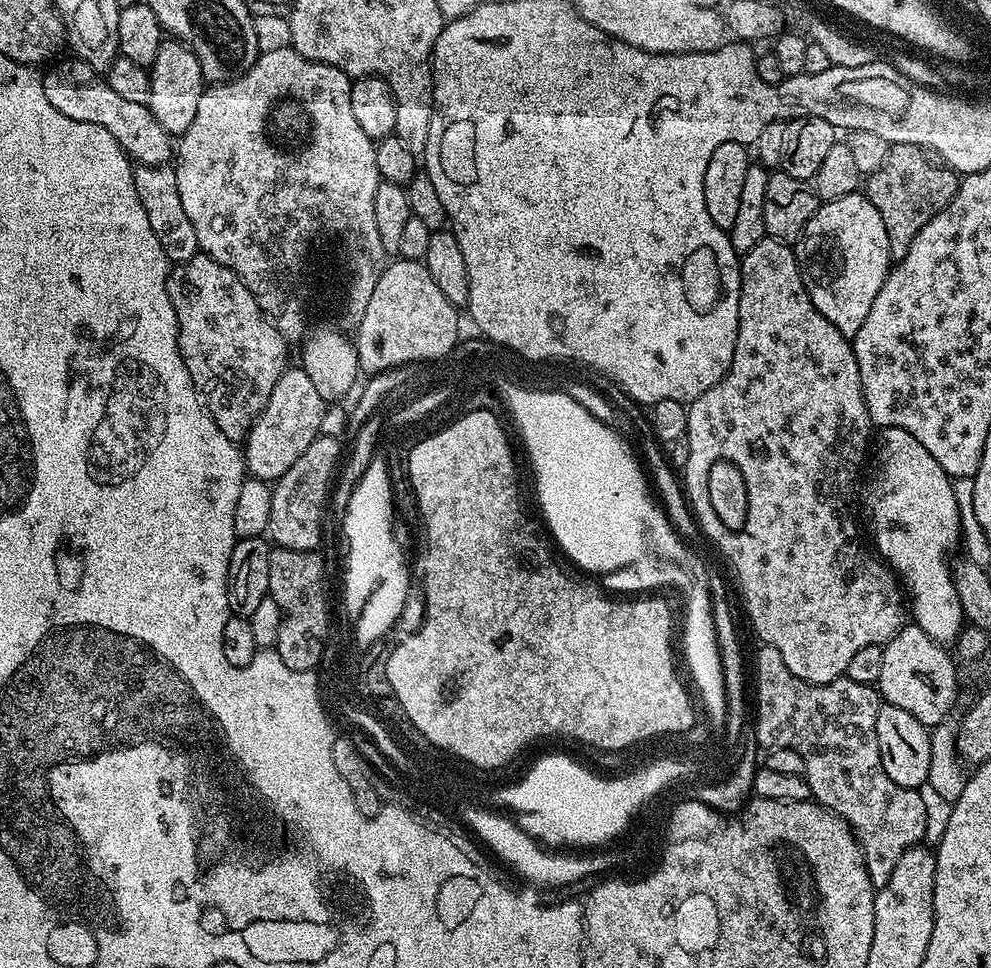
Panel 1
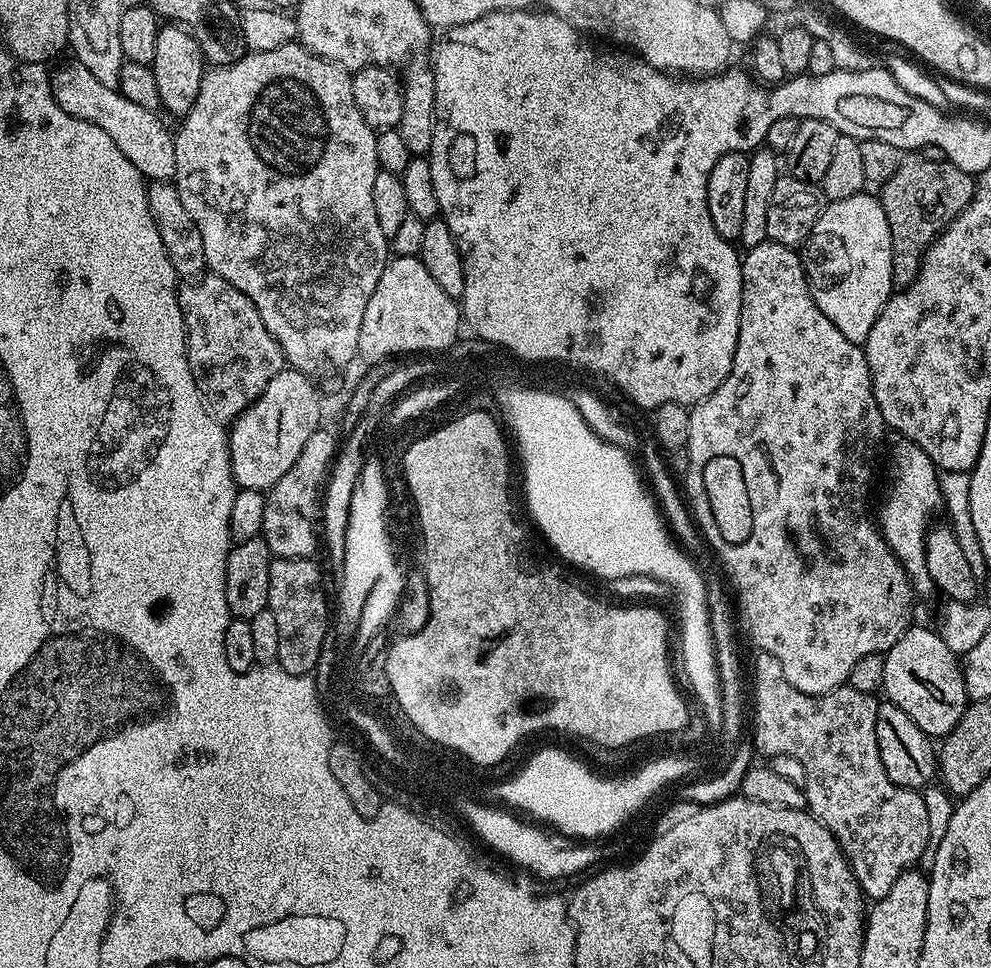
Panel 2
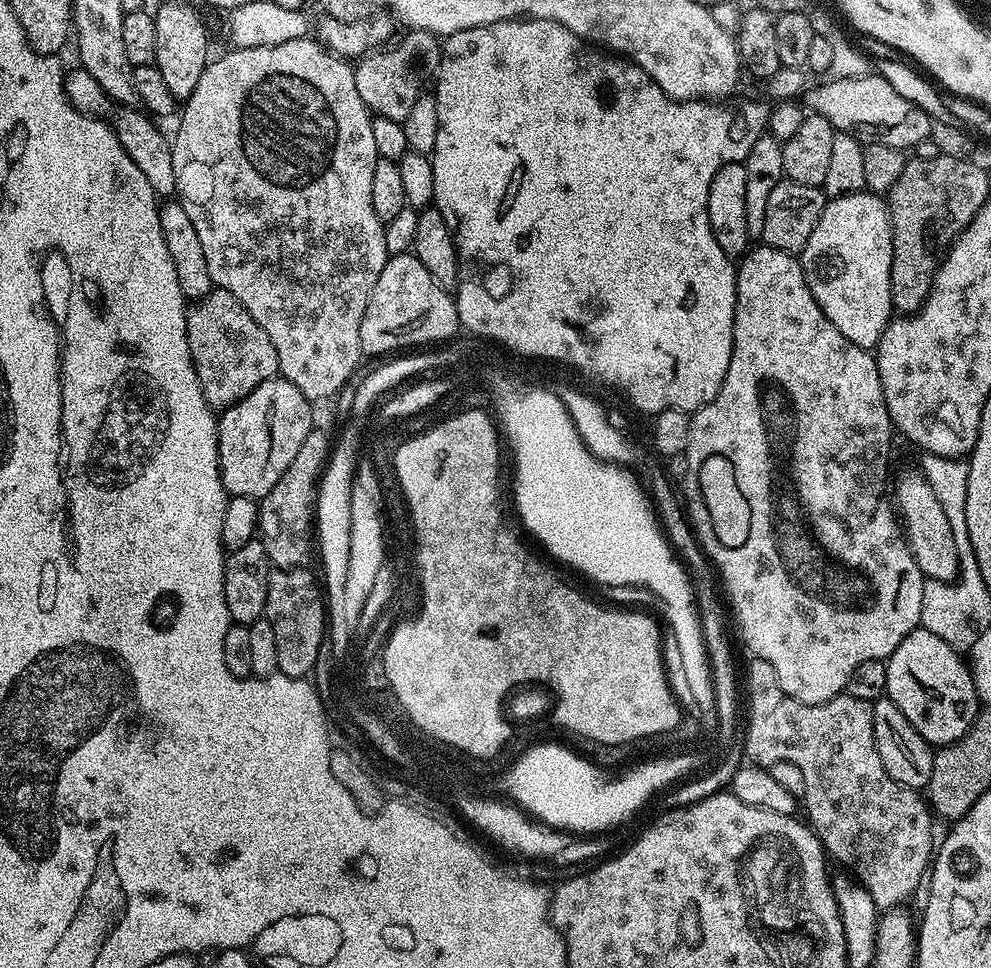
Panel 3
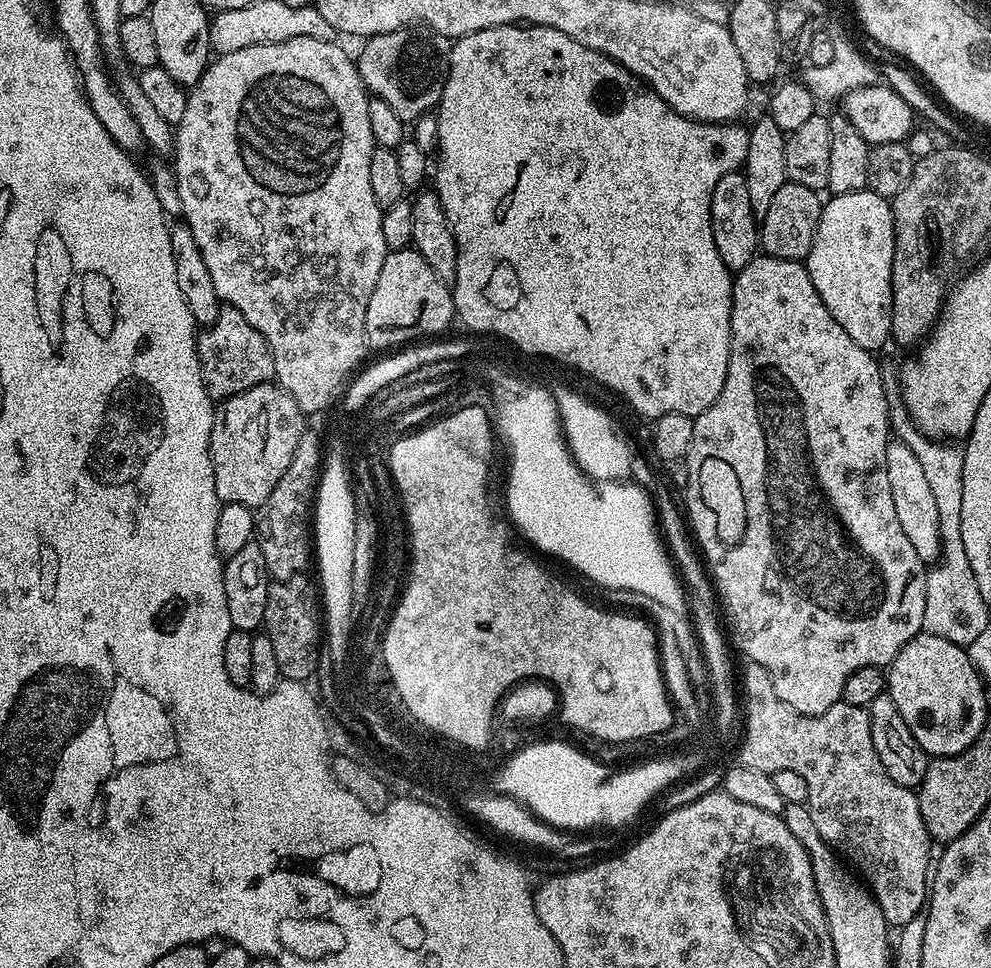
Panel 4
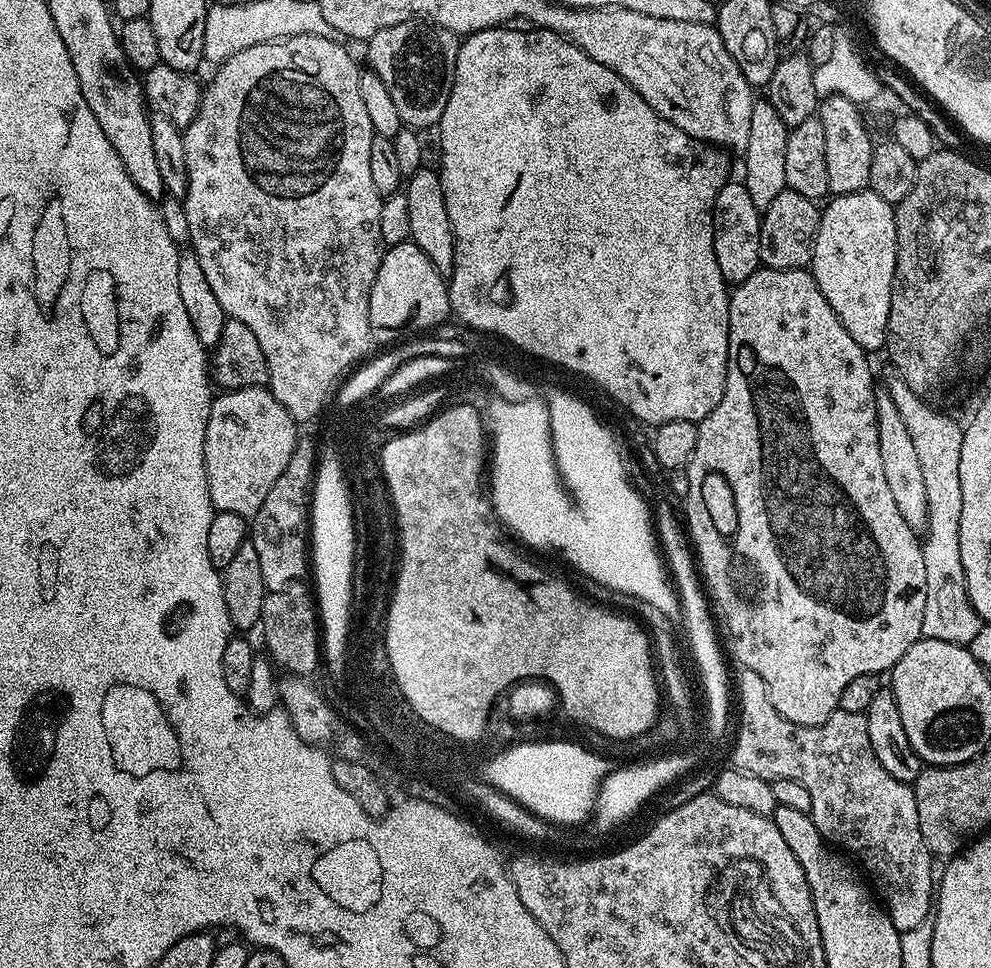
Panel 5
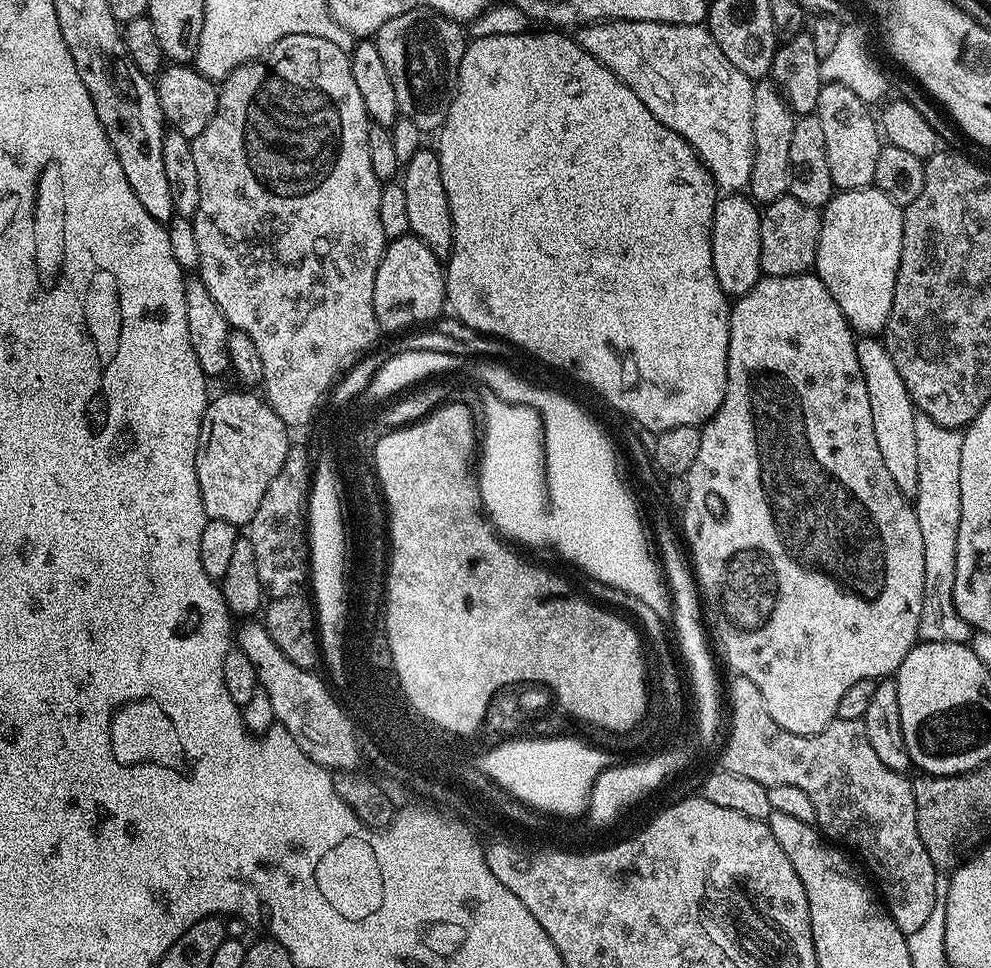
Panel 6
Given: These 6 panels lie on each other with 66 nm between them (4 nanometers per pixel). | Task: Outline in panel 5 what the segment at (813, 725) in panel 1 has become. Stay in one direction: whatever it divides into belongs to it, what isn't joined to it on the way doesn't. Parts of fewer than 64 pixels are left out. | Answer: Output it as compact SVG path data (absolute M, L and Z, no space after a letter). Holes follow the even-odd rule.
M743 670L739 675L737 680L735 677L734 684L740 687L740 729L737 732L735 729L736 744L734 740L730 748L731 767L746 770L746 774L758 774L758 778L763 780L794 778L801 781L810 794L810 815L814 826L818 826L822 838L829 845L843 850L849 857L860 859L859 867L864 867L872 875L871 887L880 903L887 908L890 922L894 922L900 933L921 925L934 908L931 882L934 857L922 838L922 830L918 830L918 802L912 784L904 784L894 778L894 774L888 773L886 766L878 762L878 754L874 754L874 746L870 746L864 713L850 714L837 710L818 726L795 724L774 710L766 682L762 682L754 670Z

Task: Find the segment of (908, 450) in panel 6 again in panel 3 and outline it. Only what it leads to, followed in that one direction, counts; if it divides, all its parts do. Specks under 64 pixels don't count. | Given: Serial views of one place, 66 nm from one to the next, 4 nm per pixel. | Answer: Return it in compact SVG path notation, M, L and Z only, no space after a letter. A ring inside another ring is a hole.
M913 470L902 473L897 480L895 477L894 492L895 488L894 504L898 509L898 520L908 548L914 554L914 562L918 562L918 570L922 570L924 577L937 585L952 583L960 573L958 550L954 547L950 522L946 519L946 513L942 511L942 505L934 495L934 490L930 490L930 482L926 482L923 472Z

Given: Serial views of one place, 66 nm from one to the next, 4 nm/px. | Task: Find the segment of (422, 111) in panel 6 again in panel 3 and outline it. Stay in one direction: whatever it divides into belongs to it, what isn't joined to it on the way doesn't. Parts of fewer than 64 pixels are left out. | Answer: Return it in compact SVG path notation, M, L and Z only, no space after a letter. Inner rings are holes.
M408 30L403 34L401 40L380 46L385 48L365 52L354 64L354 86L358 86L358 95L369 113L401 122L414 110L414 102L425 91L424 83L439 73L442 55L441 41L431 32Z

